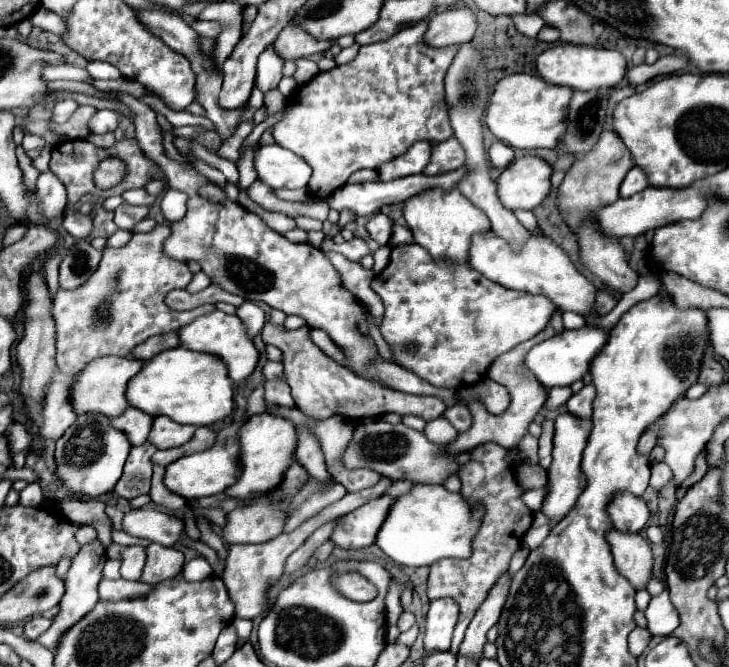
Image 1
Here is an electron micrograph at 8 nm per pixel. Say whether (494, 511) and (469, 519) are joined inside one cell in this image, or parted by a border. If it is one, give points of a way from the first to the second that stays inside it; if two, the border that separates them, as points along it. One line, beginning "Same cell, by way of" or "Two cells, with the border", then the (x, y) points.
Two cells, with the border (464, 559), (472, 555), (472, 542), (474, 536), (478, 533), (478, 528), (482, 525), (484, 506), (482, 506), (482, 503), (472, 504), (460, 492)

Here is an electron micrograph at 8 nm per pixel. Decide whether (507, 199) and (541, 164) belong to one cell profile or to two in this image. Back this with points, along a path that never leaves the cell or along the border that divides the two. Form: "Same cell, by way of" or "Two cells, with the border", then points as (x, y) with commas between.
Same cell, by way of (525, 180)

